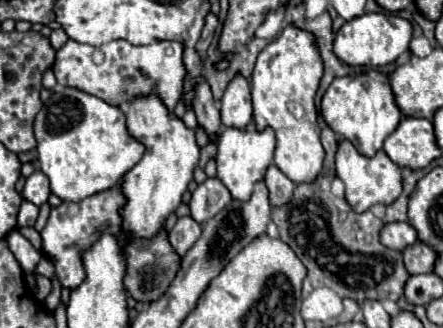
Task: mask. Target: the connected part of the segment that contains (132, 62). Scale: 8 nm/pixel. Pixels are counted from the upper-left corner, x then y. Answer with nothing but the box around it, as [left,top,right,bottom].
[53,40,187,110]

